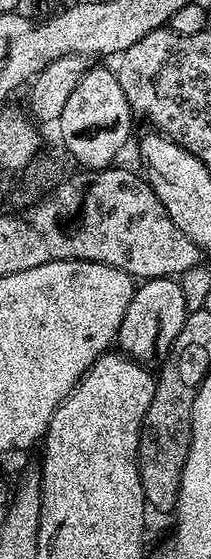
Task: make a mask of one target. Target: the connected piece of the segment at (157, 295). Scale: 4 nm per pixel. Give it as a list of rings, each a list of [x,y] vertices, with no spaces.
[[[150,277],[142,280],[133,290],[131,303],[123,315],[123,323],[117,332],[116,344],[120,352],[134,361],[160,362],[183,330],[185,317],[191,312],[190,302],[185,301],[180,280],[171,277]]]

